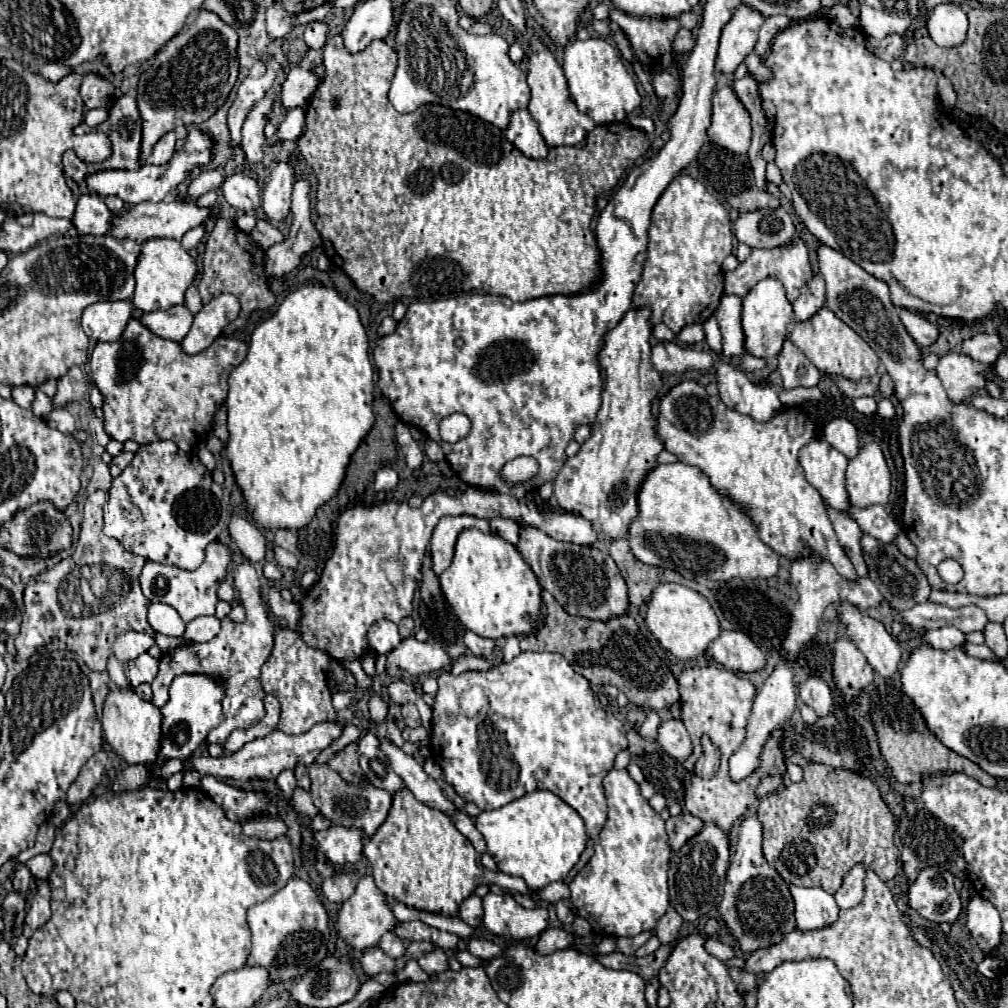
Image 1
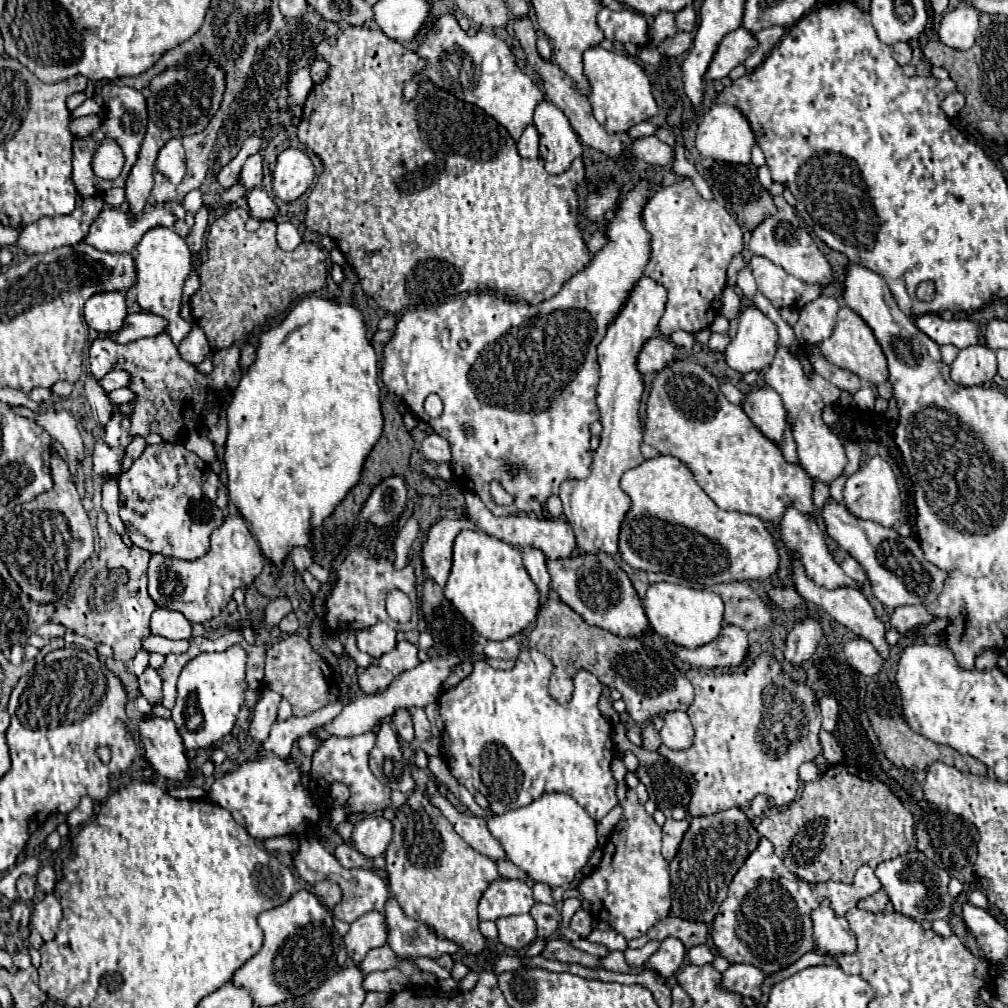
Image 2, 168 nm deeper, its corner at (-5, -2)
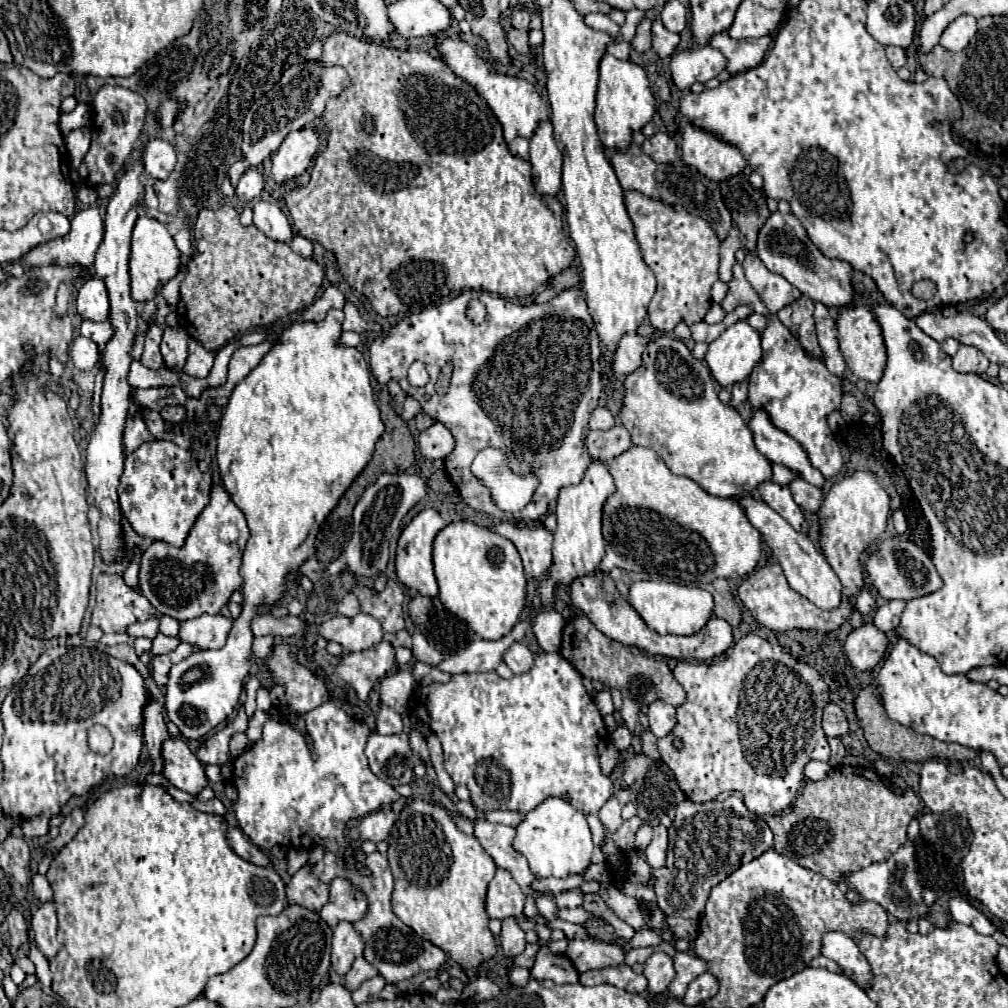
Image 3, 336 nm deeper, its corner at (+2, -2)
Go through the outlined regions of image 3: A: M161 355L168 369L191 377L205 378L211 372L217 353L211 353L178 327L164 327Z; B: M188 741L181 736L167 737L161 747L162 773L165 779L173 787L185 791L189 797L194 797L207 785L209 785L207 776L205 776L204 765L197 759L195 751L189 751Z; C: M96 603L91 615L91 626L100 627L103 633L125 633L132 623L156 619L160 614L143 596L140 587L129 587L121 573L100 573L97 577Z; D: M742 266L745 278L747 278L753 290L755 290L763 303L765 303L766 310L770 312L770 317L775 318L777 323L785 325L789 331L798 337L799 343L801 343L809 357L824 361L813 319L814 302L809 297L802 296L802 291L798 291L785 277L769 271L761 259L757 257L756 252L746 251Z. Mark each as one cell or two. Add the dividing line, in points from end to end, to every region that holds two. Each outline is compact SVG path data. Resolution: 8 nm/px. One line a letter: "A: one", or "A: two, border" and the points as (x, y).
A: two, border (190, 338), (187, 342), (187, 355), (182, 371)
B: one
C: one
D: two, border (801, 295), (798, 299), (783, 307), (775, 317)

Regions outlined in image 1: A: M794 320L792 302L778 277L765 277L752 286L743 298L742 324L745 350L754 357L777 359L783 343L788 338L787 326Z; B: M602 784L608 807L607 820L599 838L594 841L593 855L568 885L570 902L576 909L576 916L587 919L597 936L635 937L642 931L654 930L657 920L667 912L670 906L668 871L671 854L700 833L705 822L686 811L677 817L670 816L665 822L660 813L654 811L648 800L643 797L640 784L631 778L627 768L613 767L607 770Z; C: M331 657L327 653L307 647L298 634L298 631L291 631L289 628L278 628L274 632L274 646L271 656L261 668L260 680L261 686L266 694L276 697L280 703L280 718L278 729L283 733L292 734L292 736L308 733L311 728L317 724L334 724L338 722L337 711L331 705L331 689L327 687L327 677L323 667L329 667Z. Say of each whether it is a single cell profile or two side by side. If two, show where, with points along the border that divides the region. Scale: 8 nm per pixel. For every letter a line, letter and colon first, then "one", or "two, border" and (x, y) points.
A: one
B: two, border (666, 822), (665, 829), (668, 847), (672, 851)
C: one

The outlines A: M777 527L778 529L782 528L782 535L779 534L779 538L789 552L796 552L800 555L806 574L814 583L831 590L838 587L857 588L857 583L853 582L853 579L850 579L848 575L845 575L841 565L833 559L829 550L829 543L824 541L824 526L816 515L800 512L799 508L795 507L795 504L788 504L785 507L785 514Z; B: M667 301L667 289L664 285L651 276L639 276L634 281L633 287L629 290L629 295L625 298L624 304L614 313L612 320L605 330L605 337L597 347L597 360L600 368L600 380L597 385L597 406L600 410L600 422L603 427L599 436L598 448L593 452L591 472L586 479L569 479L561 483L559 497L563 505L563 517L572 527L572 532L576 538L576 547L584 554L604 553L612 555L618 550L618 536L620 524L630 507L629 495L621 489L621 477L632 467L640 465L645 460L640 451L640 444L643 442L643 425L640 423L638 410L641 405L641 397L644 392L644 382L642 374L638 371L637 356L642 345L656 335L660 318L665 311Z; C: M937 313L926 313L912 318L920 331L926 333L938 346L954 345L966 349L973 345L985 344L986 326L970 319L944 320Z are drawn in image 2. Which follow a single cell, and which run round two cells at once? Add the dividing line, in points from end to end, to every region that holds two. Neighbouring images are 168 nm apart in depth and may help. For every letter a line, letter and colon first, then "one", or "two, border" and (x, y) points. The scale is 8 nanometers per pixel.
A: one
B: one
C: one

